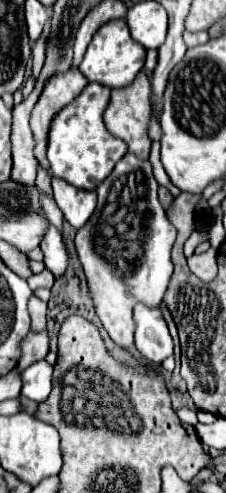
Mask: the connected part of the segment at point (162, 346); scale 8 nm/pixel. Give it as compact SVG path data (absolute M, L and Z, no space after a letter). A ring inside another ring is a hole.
M138 305L134 309L136 319L136 349L138 353L152 361L154 365L162 365L166 357L172 355L172 337L168 333L166 321L160 313L160 309L146 309L144 305Z

